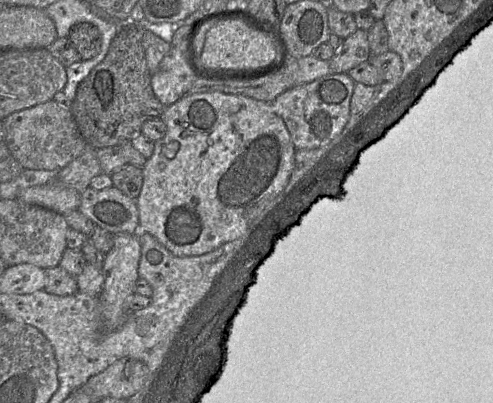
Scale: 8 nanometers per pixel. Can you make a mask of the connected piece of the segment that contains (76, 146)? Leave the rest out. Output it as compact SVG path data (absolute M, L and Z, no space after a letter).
M54 100L14 112L3 120L3 125L5 143L12 157L24 169L61 170L87 147L71 110Z

